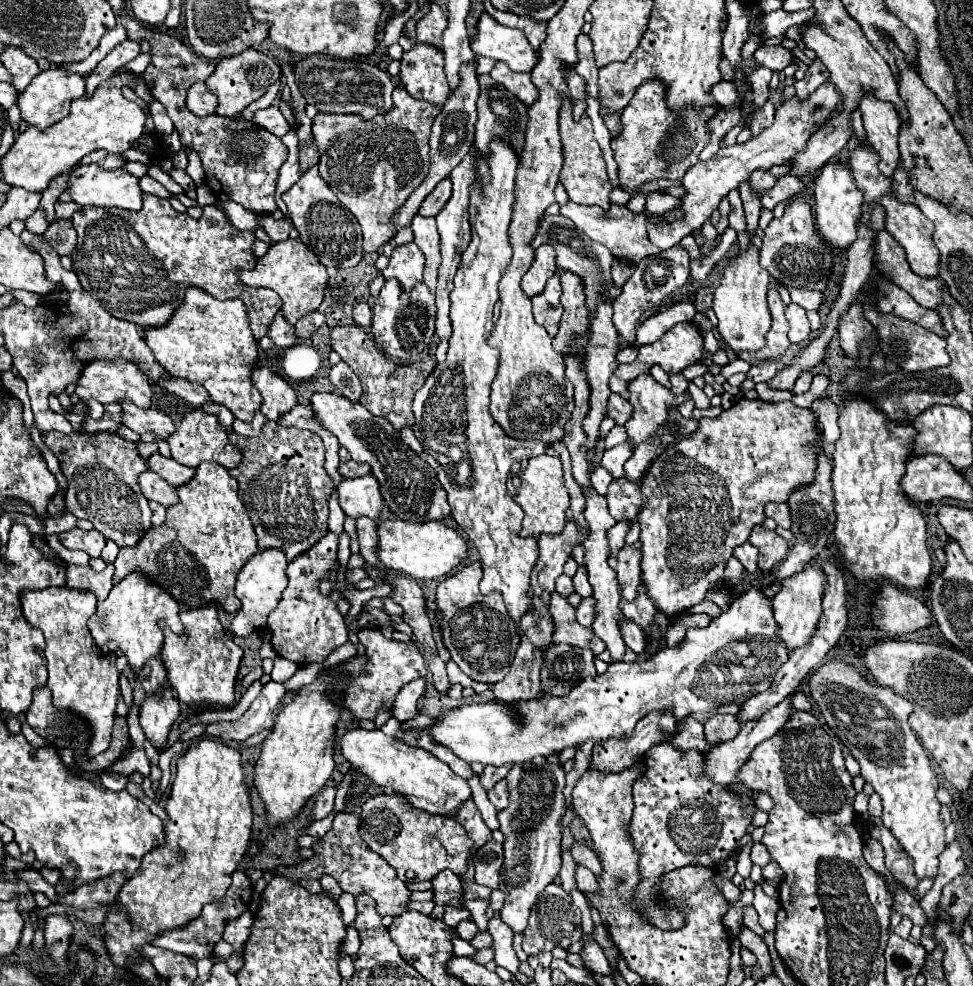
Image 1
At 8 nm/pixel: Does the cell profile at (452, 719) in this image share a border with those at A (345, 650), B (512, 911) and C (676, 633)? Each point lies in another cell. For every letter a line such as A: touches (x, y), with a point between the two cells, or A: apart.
A: apart
B: touches (529, 760)
C: touches (687, 631)

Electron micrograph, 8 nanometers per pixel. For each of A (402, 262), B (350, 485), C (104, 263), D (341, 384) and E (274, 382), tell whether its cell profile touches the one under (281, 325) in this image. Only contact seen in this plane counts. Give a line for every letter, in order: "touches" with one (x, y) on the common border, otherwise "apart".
A: apart
B: apart
C: touches (271, 322)
D: apart
E: apart

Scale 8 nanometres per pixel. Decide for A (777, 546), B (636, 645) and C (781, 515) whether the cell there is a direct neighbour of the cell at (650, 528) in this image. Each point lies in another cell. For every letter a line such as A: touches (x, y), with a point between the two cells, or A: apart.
A: touches (752, 528)
B: apart
C: touches (768, 502)

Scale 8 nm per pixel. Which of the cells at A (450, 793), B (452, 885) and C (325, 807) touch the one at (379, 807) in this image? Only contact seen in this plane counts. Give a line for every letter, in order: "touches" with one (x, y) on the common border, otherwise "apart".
A: touches (419, 808)
B: touches (449, 870)
C: apart

